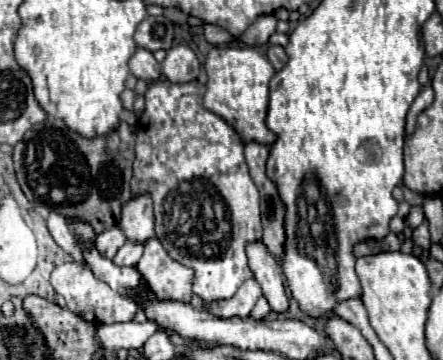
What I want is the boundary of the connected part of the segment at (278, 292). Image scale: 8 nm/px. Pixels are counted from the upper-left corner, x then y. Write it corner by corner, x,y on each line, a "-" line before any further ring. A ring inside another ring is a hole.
252,243
246,247
250,269
254,273
254,279
260,283
264,297
270,303
270,309
274,313
286,313
288,311
288,297
284,291
284,279
280,273
280,265
274,261
272,255
268,255
266,247
262,243

